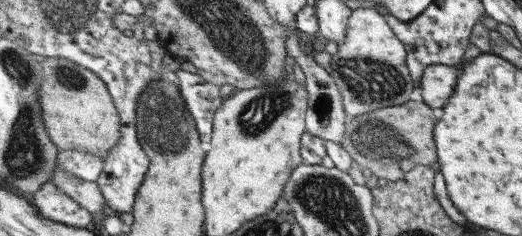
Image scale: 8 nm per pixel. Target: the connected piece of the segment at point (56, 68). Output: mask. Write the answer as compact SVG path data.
M46 57L42 65L45 78L39 98L50 139L63 151L87 151L106 158L109 150L121 140L121 118L106 82L95 71L61 57Z

